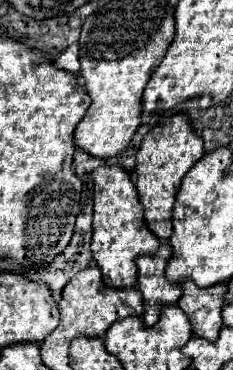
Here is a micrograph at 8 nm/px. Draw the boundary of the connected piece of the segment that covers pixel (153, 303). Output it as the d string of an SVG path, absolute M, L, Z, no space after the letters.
M162 245L154 255L140 255L136 259L138 265L138 291L144 299L144 325L152 327L160 311L168 305L176 305L180 299L180 285L168 283L164 279L164 269L168 265L168 259L172 257L172 251L168 251L168 245Z

